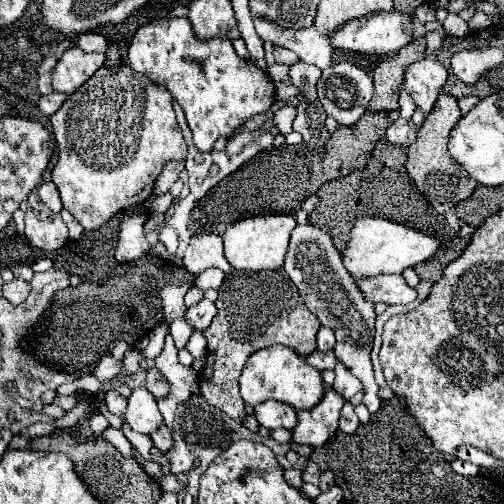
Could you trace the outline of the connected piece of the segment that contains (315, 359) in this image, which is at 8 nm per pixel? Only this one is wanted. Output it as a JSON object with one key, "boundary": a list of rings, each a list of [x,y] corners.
{"boundary":[[[314,351],[312,355],[306,357],[306,361],[308,361],[308,365],[312,365],[312,367],[318,369],[318,371],[326,371],[326,369],[334,369],[334,365],[336,365],[336,355],[334,355],[332,351],[328,351],[328,353]]]}

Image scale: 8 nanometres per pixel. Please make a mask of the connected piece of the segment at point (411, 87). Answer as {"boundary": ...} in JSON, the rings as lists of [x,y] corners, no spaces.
{"boundary":[[[442,29],[430,31],[426,33],[426,41],[428,41],[428,55],[418,61],[412,63],[404,75],[404,89],[408,91],[408,95],[414,99],[414,103],[418,105],[418,109],[428,115],[438,99],[440,87],[446,83],[446,69],[444,65],[440,65],[436,61],[436,51],[442,45],[446,33]]]}

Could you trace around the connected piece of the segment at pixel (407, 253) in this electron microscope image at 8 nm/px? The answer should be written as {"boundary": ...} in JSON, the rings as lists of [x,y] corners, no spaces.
{"boundary":[[[360,217],[350,229],[350,239],[342,251],[342,263],[354,279],[368,279],[384,273],[402,273],[406,267],[414,267],[430,259],[438,247],[440,241],[432,235],[424,235],[382,217]]]}

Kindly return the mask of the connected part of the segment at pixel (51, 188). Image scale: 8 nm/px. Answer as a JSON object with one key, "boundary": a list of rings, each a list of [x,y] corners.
{"boundary":[[[50,181],[50,183],[42,183],[38,187],[38,195],[40,199],[54,211],[54,213],[60,213],[62,211],[62,201],[60,201],[60,195],[58,195],[58,189],[56,185]]]}

